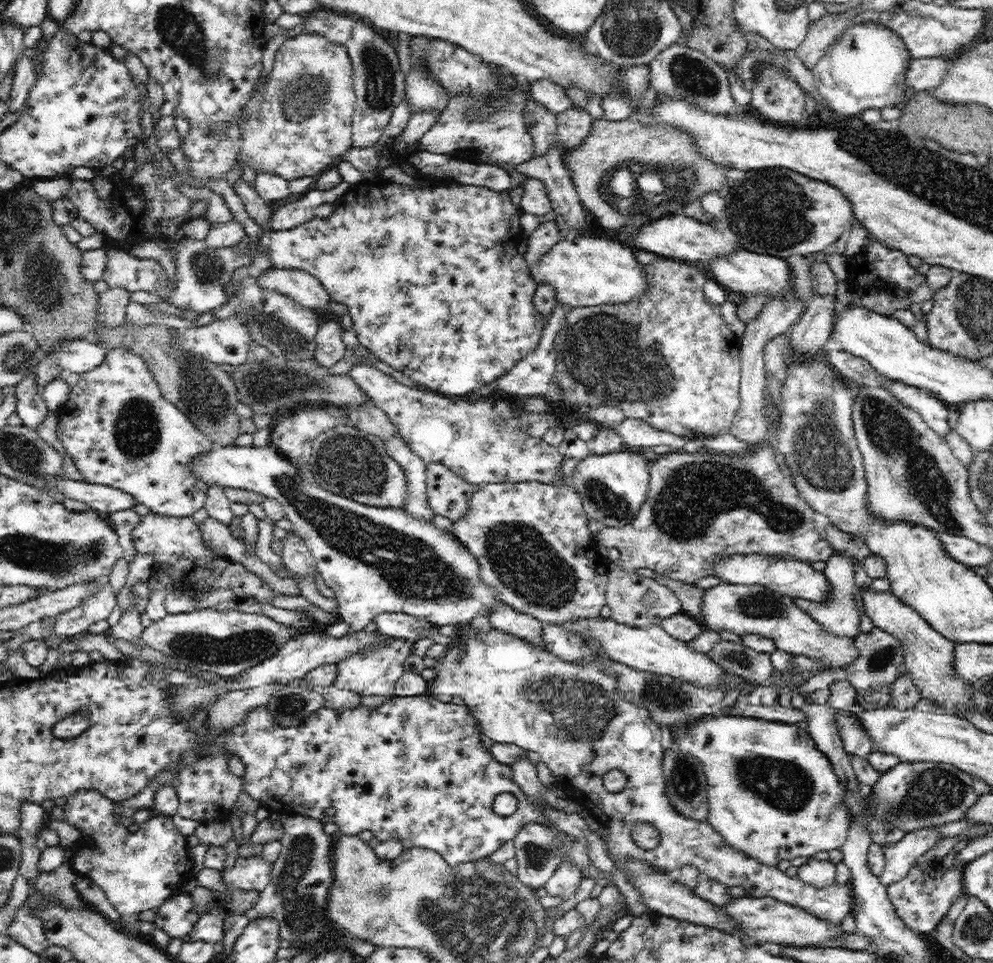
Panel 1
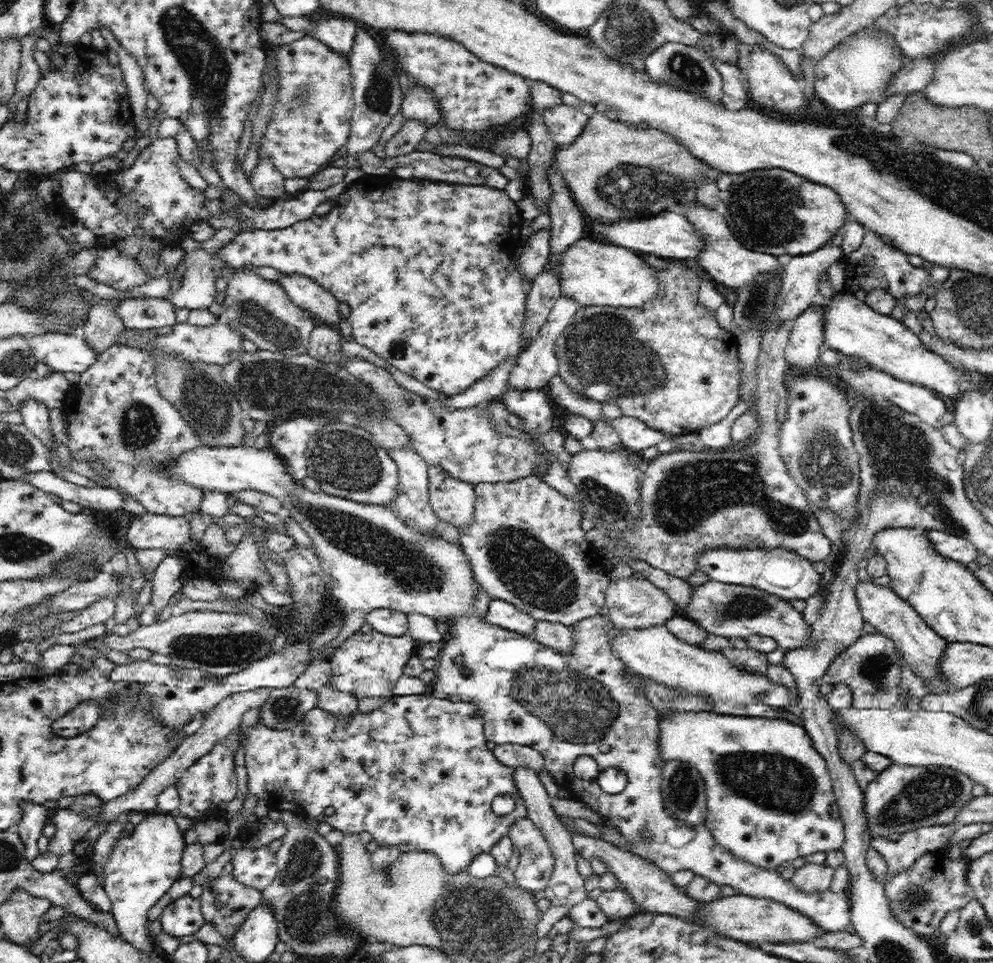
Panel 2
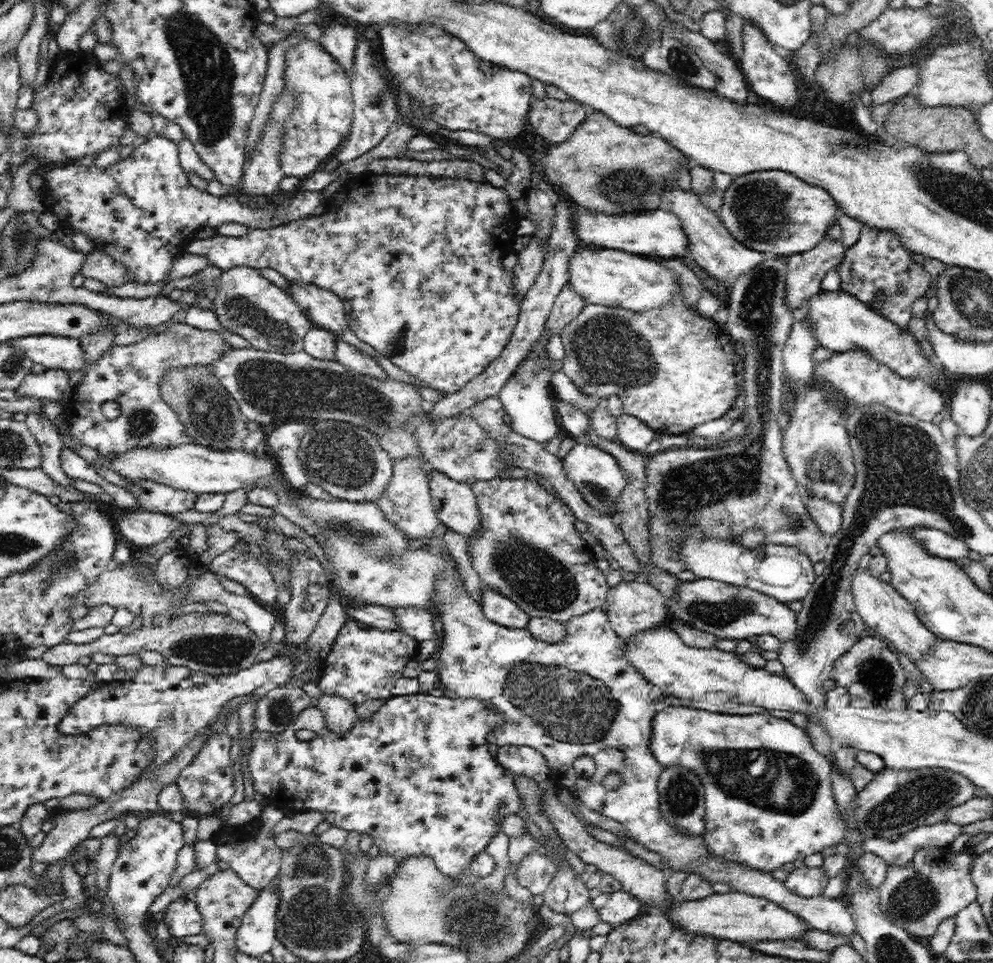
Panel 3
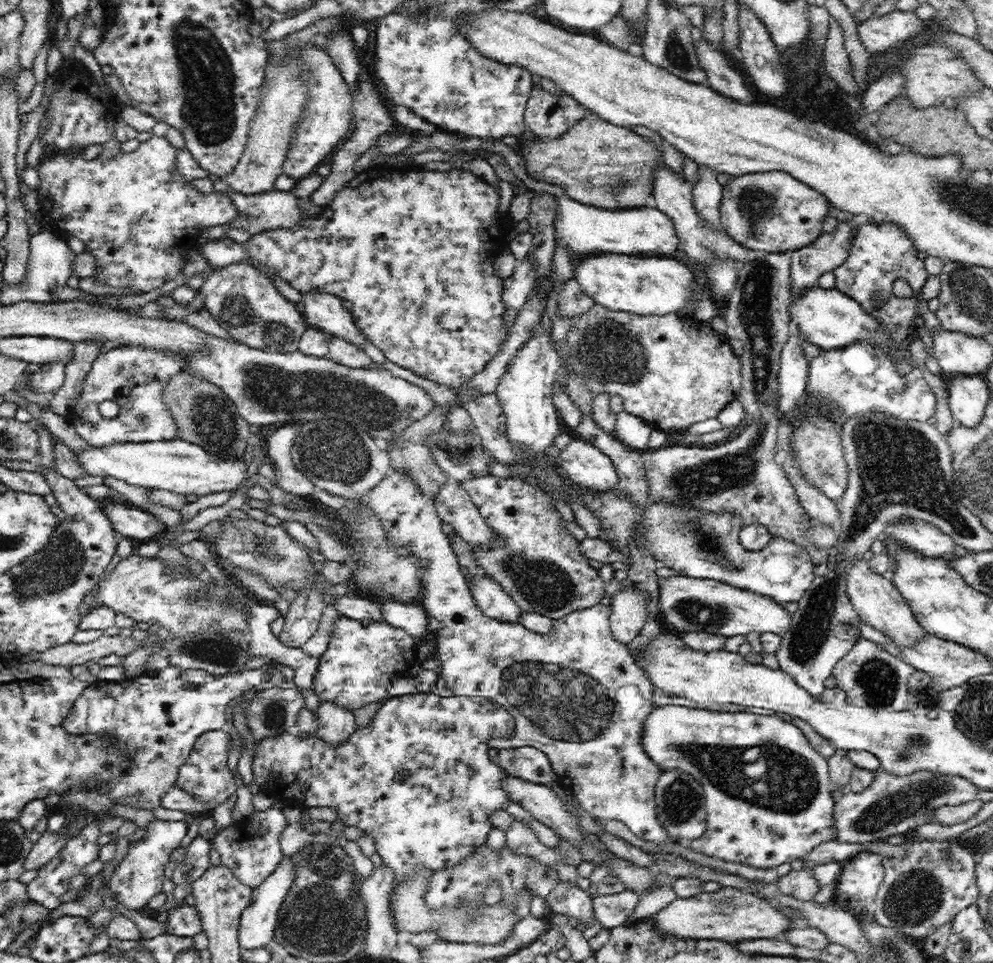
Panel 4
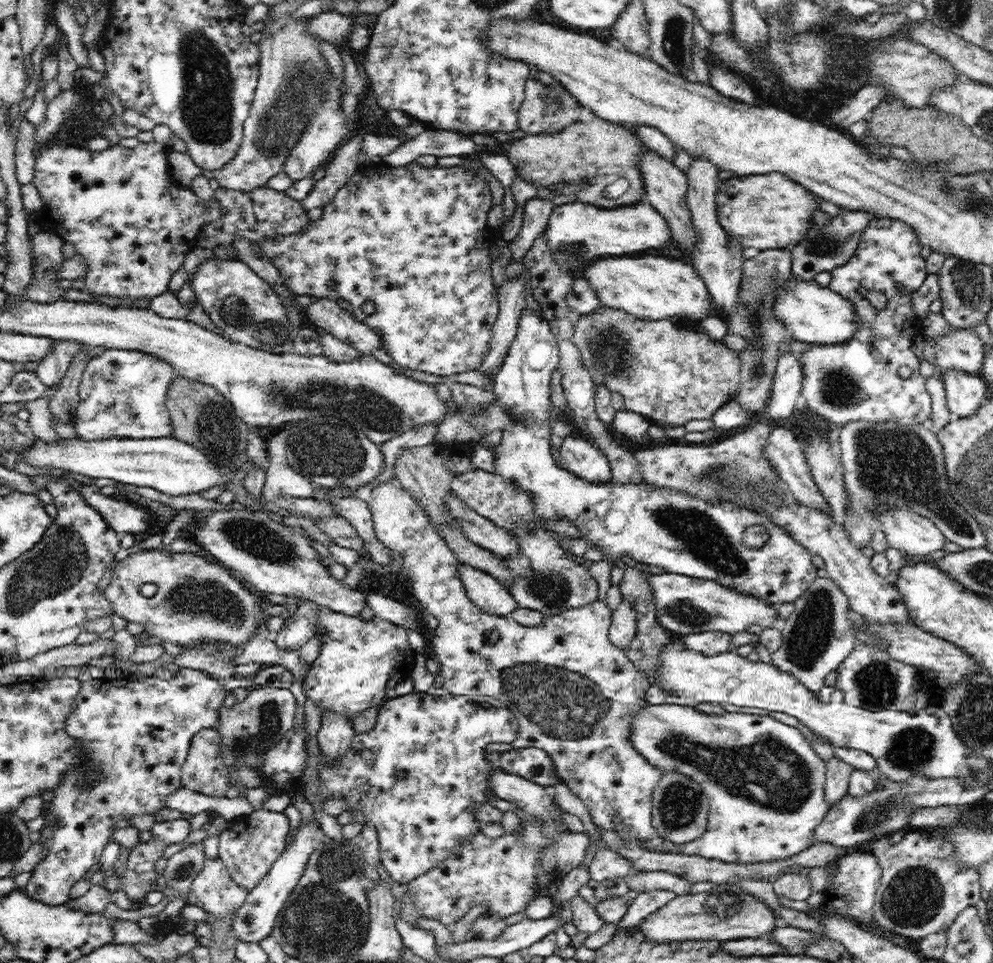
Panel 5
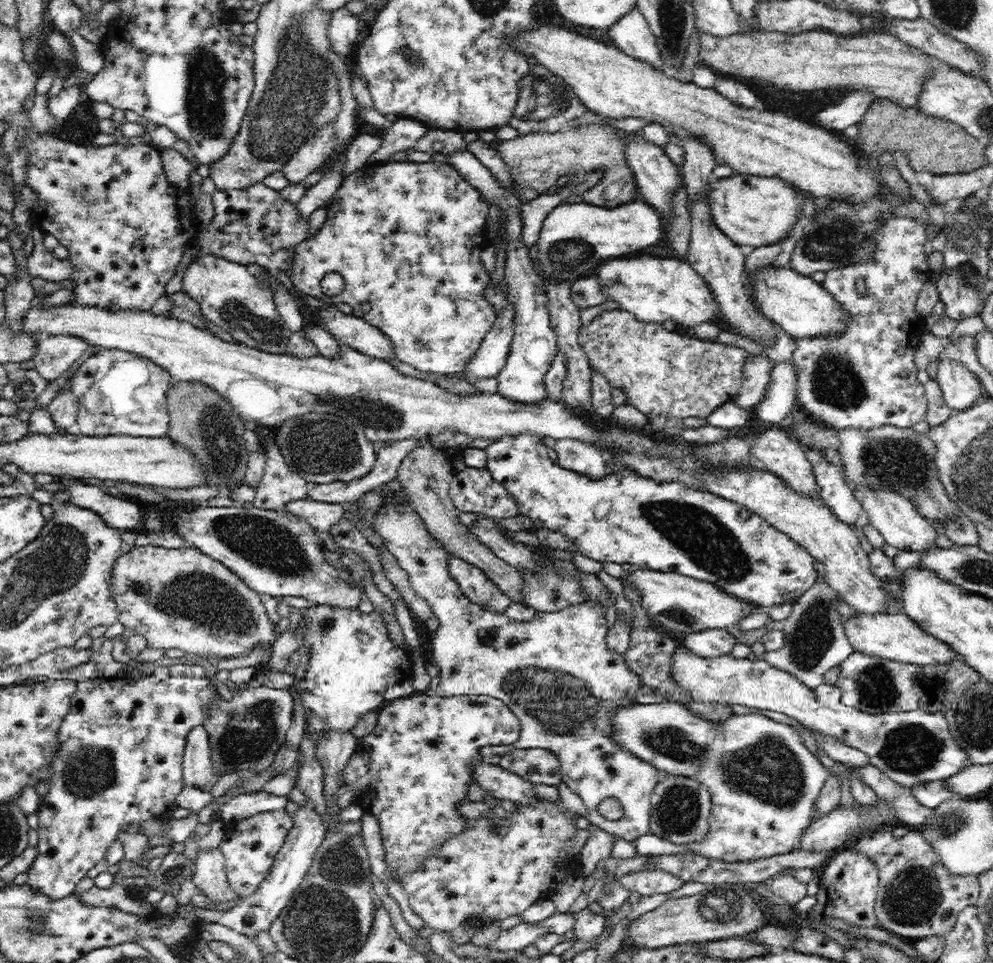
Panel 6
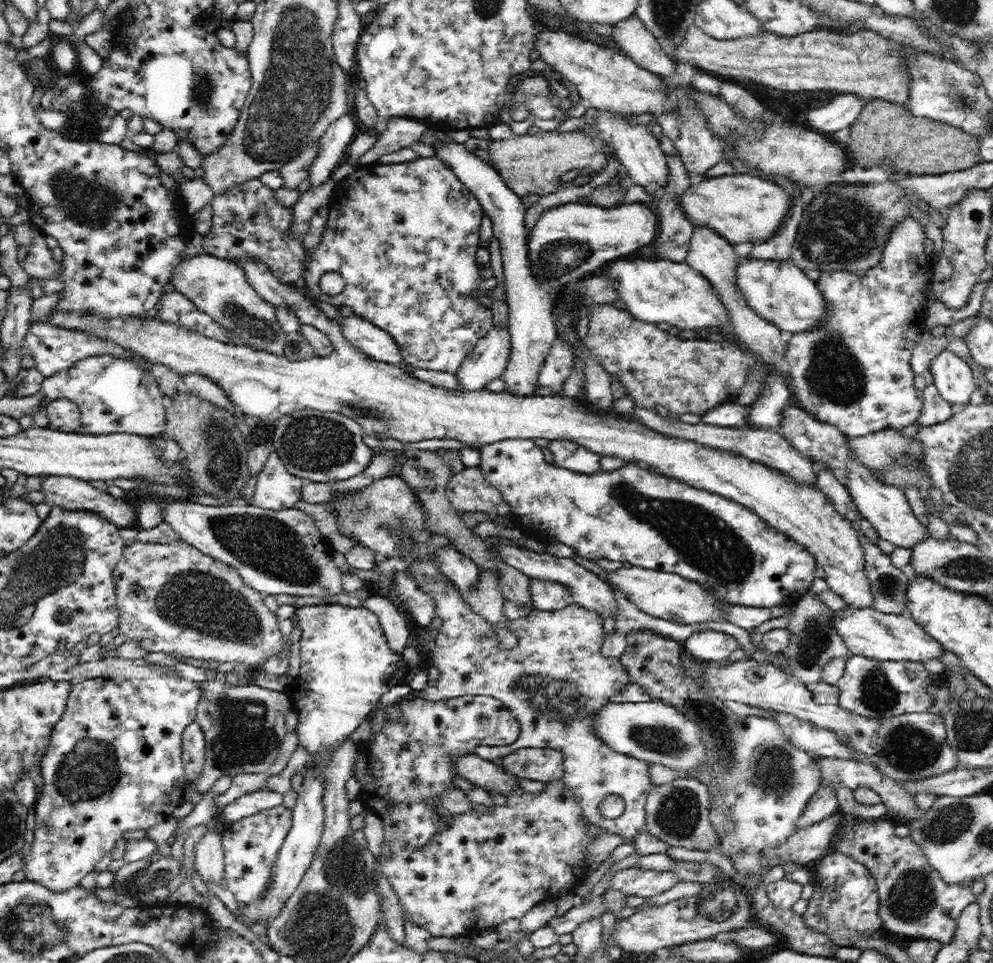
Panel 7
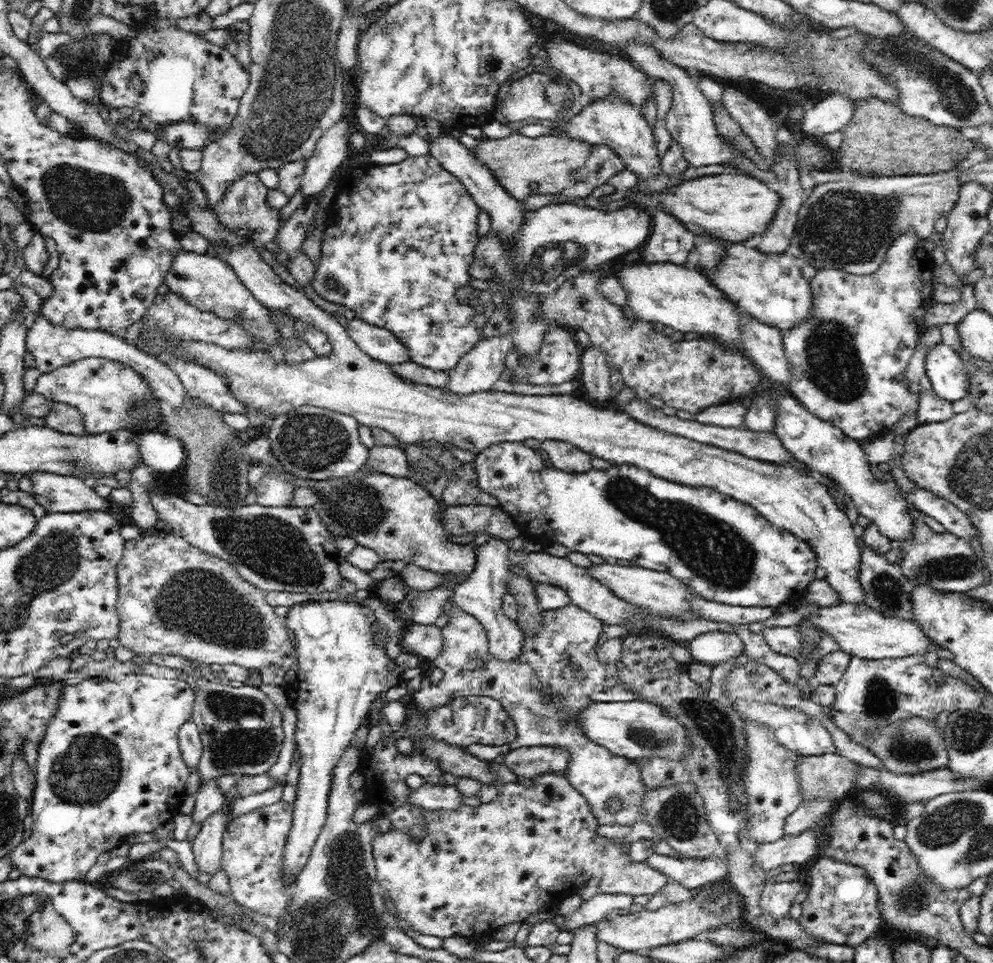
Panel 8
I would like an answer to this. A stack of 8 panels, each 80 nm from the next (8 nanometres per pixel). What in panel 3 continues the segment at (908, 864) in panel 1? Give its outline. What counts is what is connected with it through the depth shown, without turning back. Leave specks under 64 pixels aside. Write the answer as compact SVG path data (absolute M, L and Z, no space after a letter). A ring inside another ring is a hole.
M951 821L933 826L918 826L902 834L896 841L886 838L865 840L862 848L881 856L889 867L903 867L911 863L916 854L924 849L948 846L960 830L961 827Z

